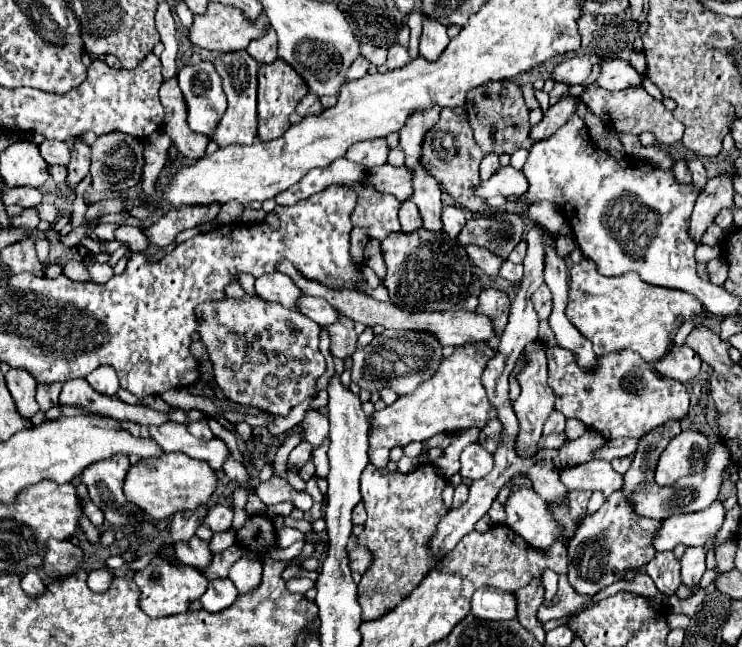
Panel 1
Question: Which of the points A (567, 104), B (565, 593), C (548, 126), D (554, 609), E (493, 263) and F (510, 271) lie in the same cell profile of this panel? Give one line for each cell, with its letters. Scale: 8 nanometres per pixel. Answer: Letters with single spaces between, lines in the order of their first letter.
A C
B D
E
F

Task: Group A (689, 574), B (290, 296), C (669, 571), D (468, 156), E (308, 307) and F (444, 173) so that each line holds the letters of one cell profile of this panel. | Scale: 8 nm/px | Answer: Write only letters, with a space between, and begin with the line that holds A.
A
B
C
D F
E

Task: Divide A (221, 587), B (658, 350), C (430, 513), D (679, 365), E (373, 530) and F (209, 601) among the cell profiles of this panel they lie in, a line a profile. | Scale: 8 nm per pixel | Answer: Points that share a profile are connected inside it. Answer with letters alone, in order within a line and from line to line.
A F
B
C E
D

